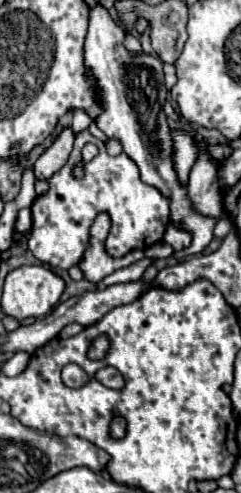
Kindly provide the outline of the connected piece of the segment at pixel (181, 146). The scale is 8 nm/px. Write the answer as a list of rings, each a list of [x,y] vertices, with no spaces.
[[[174,131],[174,159],[176,159],[176,169],[182,171],[182,183],[188,183],[188,173],[196,161],[198,149],[196,149],[196,139],[188,137],[184,131]]]

